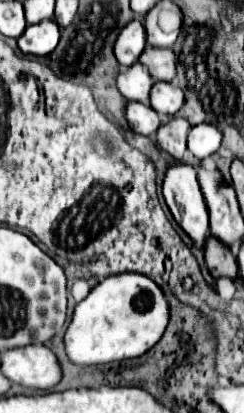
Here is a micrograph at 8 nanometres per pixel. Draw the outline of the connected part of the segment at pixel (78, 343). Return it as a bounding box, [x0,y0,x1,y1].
[64,272,168,366]

